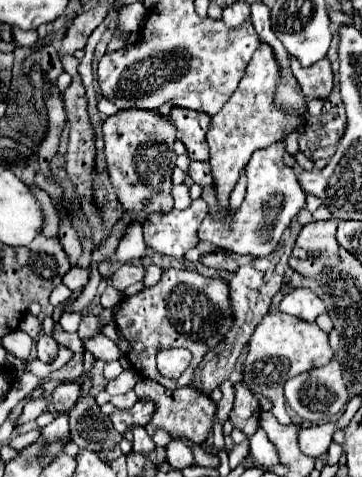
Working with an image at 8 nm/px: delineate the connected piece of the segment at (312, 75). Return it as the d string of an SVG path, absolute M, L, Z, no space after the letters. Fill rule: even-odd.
M291 59L291 71L305 97L311 97L311 99L329 97L333 89L333 71L331 71L329 59L321 59L311 67L303 67L297 59Z

